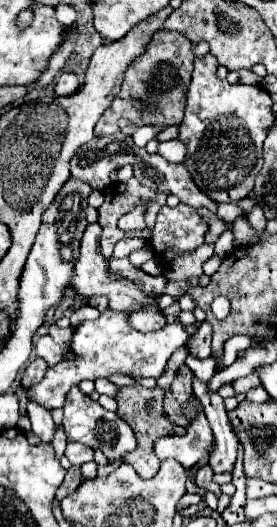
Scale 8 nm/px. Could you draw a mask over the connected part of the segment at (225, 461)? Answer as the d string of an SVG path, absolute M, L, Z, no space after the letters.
M197 378L193 380L193 392L201 400L213 432L213 450L209 454L209 464L215 472L231 472L237 458L237 436L233 434L229 416L223 406L223 398L211 394L207 390L207 382L201 382Z

